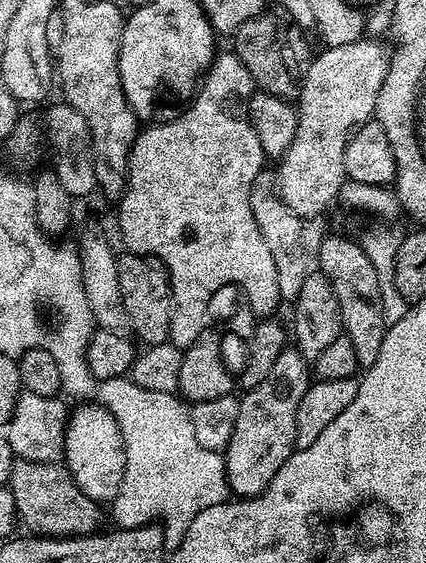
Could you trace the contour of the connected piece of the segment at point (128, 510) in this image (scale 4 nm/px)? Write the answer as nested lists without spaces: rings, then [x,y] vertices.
[[[131,402],[126,417],[118,421],[127,464],[119,494],[110,508],[115,525],[132,529],[170,520],[179,524],[177,535],[185,535],[186,524],[196,513],[208,506],[225,504],[231,497],[223,453],[200,446],[189,414],[166,416],[163,420],[141,420],[138,417],[141,412],[138,402]]]

